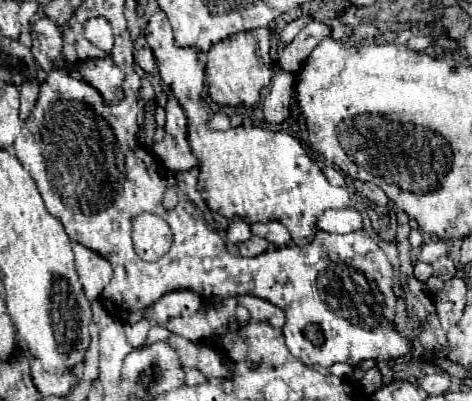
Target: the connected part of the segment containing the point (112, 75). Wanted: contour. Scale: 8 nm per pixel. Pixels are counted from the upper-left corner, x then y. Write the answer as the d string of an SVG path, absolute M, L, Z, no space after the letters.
M106 56L100 60L88 60L84 64L76 64L72 76L78 76L78 80L86 80L90 86L98 88L98 92L104 96L108 104L118 104L122 100L122 70Z

